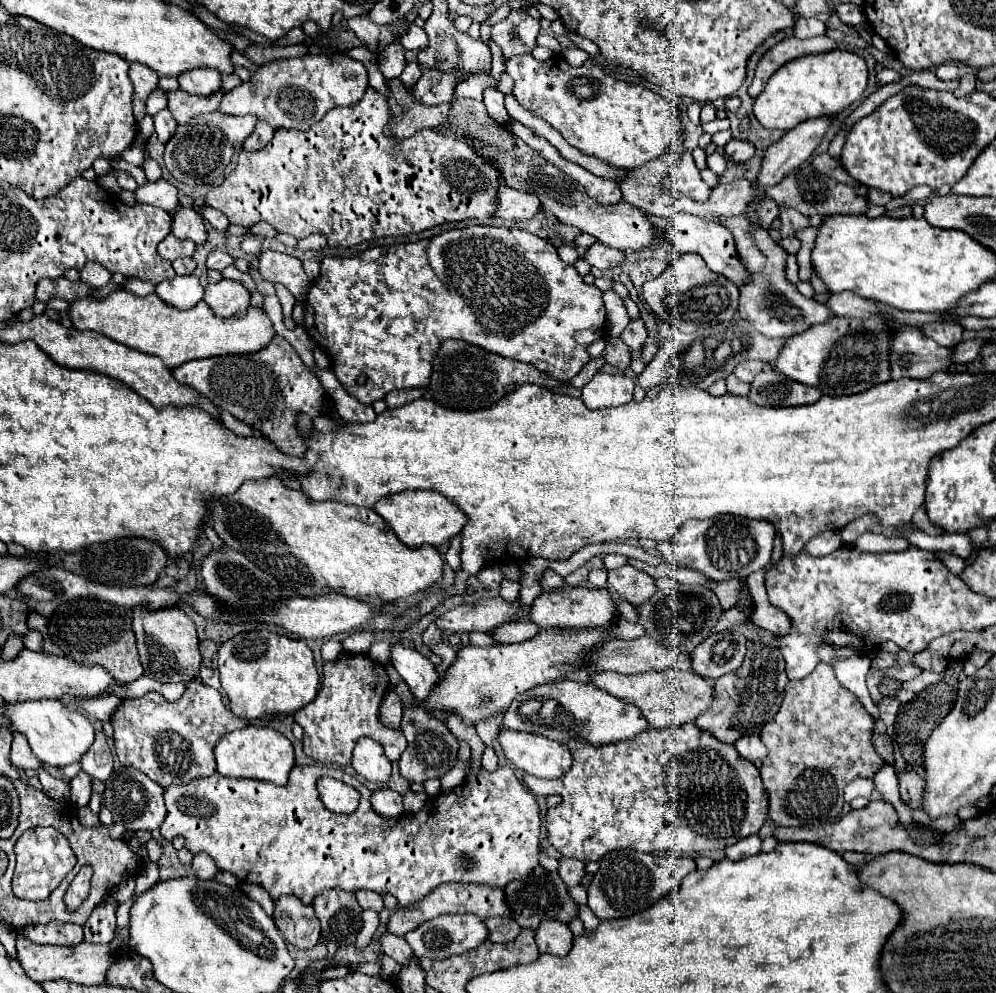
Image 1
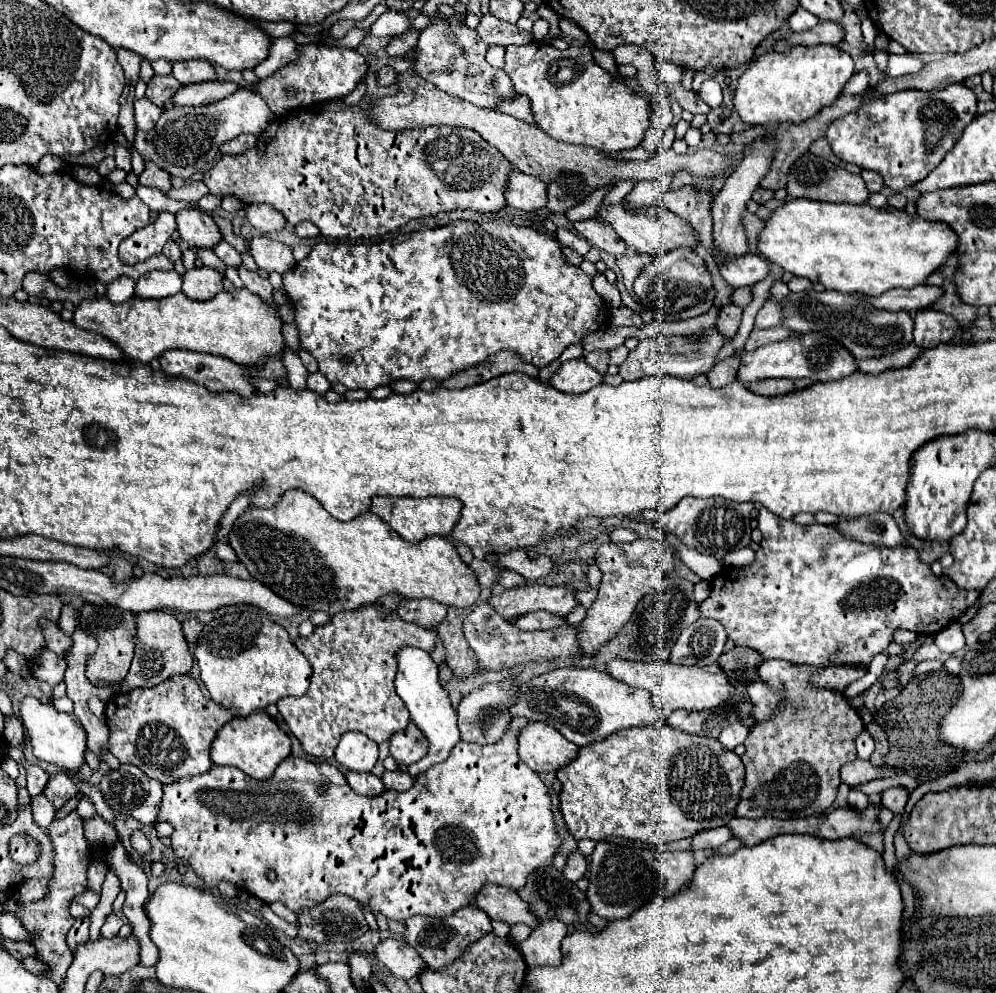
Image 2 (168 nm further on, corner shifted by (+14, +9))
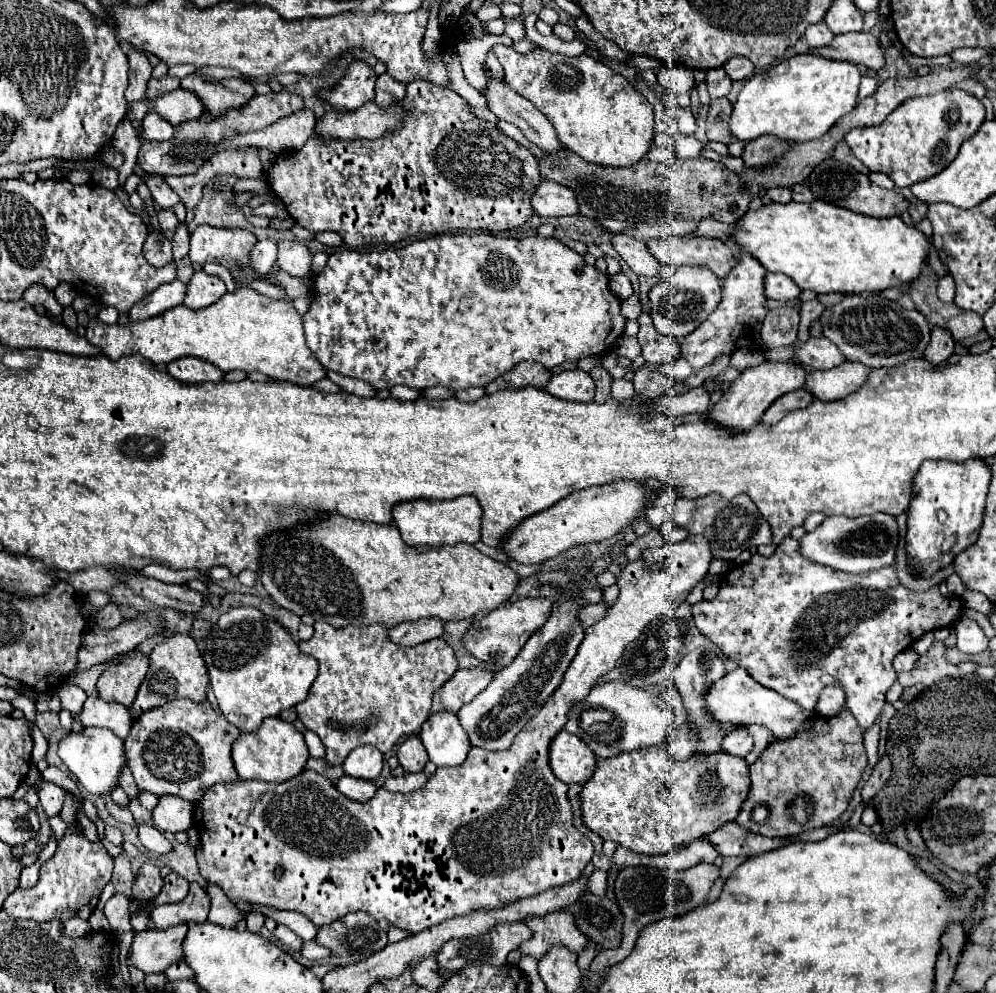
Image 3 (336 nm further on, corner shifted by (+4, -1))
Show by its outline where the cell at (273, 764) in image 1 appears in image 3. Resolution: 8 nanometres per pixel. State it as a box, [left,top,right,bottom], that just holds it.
[232,718,308,782]

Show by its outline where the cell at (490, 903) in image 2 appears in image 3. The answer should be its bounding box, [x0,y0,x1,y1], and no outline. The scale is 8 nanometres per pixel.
[520,912,588,960]

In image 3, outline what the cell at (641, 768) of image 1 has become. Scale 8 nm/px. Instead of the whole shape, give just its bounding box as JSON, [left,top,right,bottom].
[580,744,750,854]

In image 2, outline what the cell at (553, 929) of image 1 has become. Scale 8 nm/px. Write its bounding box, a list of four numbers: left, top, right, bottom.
[520,920,566,970]

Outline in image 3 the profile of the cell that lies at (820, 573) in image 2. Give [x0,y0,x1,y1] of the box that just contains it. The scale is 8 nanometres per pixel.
[692,536,960,732]

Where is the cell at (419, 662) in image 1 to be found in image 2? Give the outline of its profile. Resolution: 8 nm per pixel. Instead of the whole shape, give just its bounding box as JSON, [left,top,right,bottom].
[396,648,460,776]

